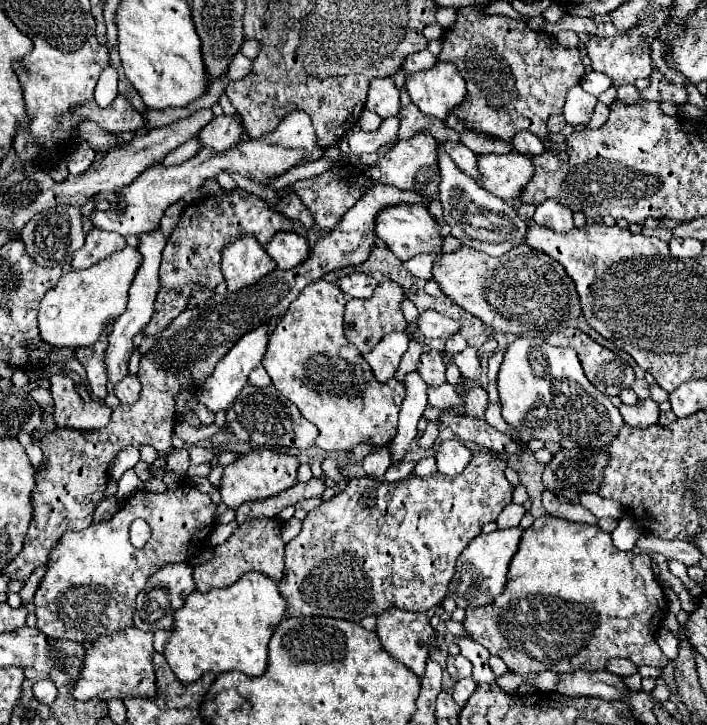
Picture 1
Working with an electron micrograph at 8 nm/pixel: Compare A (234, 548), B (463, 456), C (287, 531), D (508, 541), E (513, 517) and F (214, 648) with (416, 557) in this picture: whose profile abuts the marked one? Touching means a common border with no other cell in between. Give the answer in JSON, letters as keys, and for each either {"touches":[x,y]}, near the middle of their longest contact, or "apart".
{"A":{"touches":[283,563]},"B":{"touches":[461,472]},"C":{"touches":[297,534]},"D":{"touches":[456,561]},"E":{"touches":[502,510]},"F":{"touches":[283,599]}}

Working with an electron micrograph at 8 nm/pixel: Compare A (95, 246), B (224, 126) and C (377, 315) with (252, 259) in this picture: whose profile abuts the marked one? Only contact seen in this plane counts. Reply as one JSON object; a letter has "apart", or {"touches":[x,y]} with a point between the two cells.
{"A":"apart","B":"apart","C":"apart"}

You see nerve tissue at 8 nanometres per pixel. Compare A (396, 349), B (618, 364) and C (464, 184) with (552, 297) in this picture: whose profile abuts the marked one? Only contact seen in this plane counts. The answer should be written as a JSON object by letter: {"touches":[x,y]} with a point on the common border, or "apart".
{"A":"apart","B":{"touches":[561,330]},"C":{"touches":[489,254]}}

